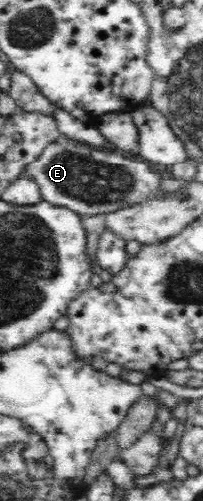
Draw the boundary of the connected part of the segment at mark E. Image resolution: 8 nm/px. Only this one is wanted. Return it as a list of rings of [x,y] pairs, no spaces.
[[[77,140],[49,142],[37,159],[23,167],[22,175],[37,183],[43,201],[71,209],[79,216],[109,214],[135,203],[168,198],[168,192],[163,189],[163,177],[151,171],[145,160],[133,161],[117,149],[101,151]]]

